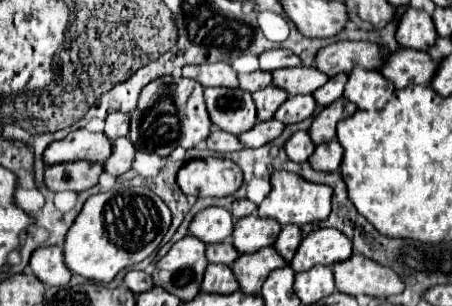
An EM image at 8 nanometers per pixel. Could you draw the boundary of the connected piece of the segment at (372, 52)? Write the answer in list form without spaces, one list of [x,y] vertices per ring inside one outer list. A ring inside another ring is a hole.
[[[332,42],[318,50],[314,58],[314,68],[334,76],[340,72],[350,72],[354,66],[364,66],[366,70],[376,70],[386,52],[380,52],[374,42]]]

